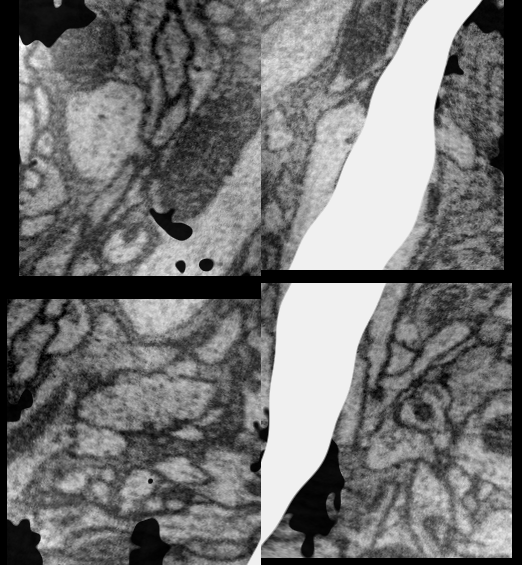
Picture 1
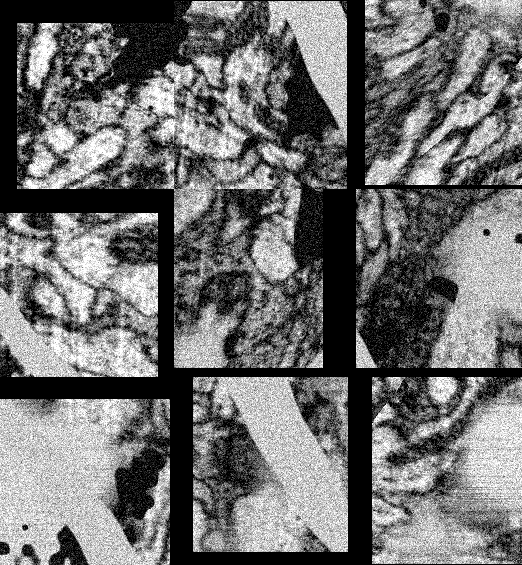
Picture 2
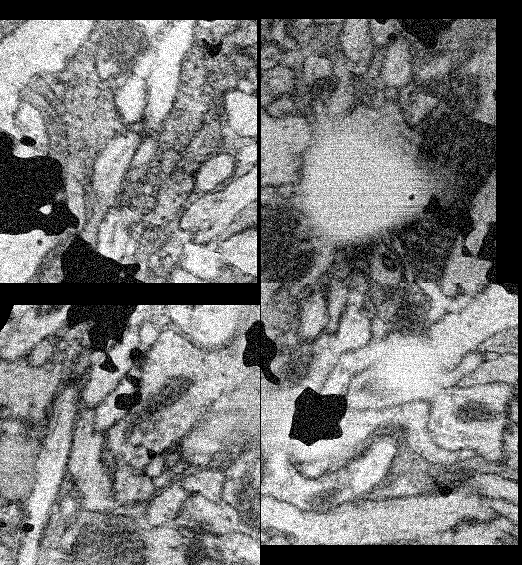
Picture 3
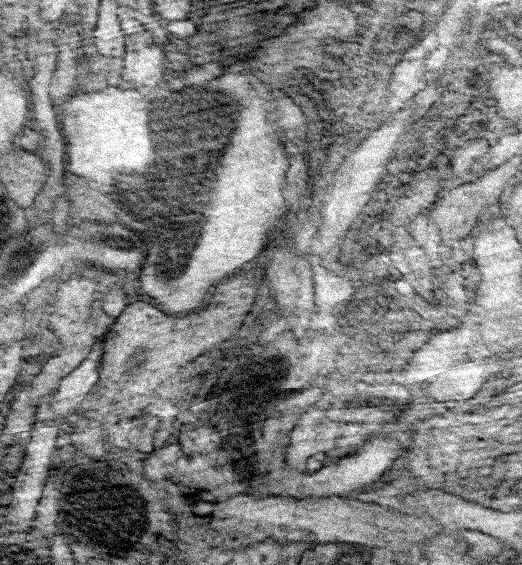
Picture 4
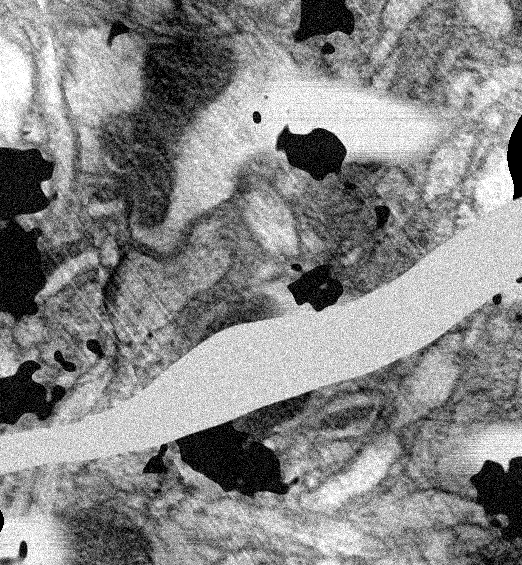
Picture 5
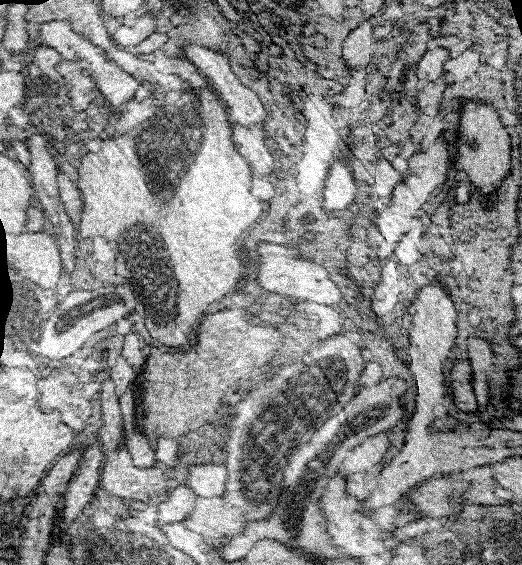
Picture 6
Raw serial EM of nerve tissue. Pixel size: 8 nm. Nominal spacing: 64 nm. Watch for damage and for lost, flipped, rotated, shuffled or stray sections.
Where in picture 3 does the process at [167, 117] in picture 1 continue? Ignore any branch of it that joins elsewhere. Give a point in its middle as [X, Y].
[391, 68]

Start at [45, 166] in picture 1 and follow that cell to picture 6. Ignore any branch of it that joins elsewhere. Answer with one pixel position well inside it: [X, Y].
[40, 258]

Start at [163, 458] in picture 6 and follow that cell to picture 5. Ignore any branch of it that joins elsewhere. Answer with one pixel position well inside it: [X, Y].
[145, 360]

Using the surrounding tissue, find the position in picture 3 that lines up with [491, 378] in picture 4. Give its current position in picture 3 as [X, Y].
[468, 353]

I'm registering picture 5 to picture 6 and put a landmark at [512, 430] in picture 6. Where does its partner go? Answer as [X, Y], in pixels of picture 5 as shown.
[455, 495]

